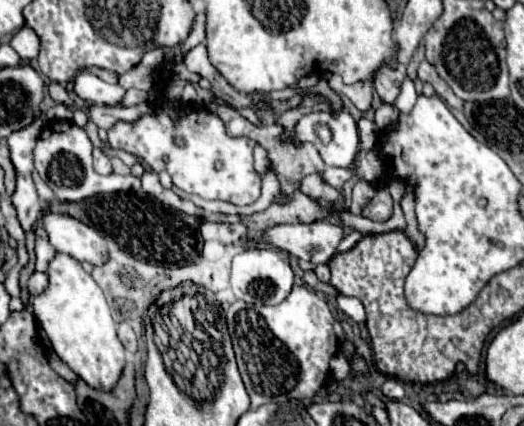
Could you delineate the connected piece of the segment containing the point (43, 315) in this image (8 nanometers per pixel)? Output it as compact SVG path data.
M65 253L55 255L47 275L49 287L45 293L33 297L33 313L47 333L53 351L89 387L113 391L125 367L125 347L117 337L117 323L111 317L101 287L81 269L79 261Z

